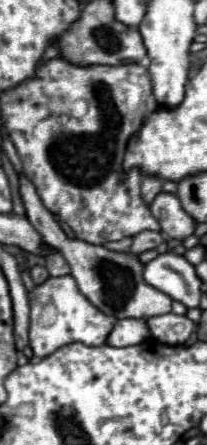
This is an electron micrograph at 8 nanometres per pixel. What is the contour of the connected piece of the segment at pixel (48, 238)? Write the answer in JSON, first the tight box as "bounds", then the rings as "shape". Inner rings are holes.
{"bounds":[20,174,172,318],"shape":[[[20,174],[20,198],[26,210],[26,218],[32,222],[32,226],[44,236],[44,242],[50,246],[56,246],[60,254],[66,258],[66,262],[72,268],[72,276],[78,284],[78,290],[104,314],[112,318],[152,318],[160,314],[168,314],[172,310],[172,298],[168,298],[164,292],[148,286],[142,280],[142,264],[128,254],[106,250],[104,246],[94,246],[82,240],[70,240],[58,226],[52,212],[40,202],[40,196],[36,194],[36,188],[32,182]]]}

